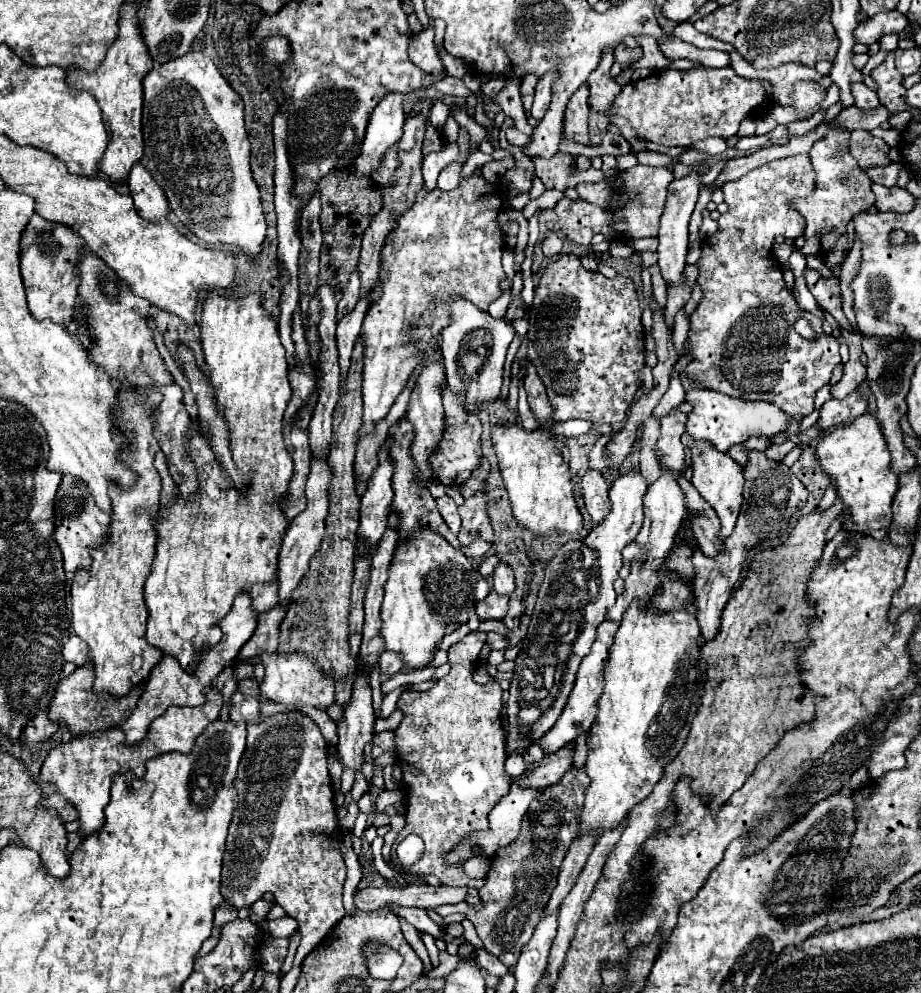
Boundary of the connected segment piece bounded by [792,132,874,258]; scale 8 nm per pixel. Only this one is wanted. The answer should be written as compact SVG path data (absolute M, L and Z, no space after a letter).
M828 132L826 138L818 140L810 150L810 162L816 170L816 188L810 196L792 202L792 208L796 208L806 218L806 244L802 246L802 252L806 256L812 254L824 258L830 250L834 250L836 238L846 232L846 224L852 220L852 216L866 212L874 206L874 192L870 188L872 182L868 174L850 156L846 148L848 138L848 132Z

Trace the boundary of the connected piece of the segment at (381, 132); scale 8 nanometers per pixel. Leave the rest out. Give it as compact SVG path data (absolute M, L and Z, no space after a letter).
M402 94L386 96L372 112L360 156L354 160L354 174L358 178L372 178L372 172L380 166L386 150L394 146L402 136L402 124L406 120L402 112Z

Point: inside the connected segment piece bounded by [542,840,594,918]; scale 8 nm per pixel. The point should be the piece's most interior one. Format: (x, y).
(576, 858)

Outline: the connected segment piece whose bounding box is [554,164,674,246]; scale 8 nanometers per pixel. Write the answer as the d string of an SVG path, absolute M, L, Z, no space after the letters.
M636 164L634 168L618 170L618 174L614 178L616 194L618 196L634 194L632 200L626 202L626 198L618 198L618 200L624 202L624 206L620 206L620 208L612 208L612 206L602 208L602 206L590 204L582 198L578 198L578 200L562 198L554 208L554 212L558 216L558 226L560 226L562 234L568 240L572 240L576 244L584 244L584 246L590 244L594 232L604 234L608 240L620 240L620 242L646 238L646 236L656 236L658 234L658 220L662 216L666 202L668 184L672 180L674 180L674 174L668 168L652 168L652 166Z

